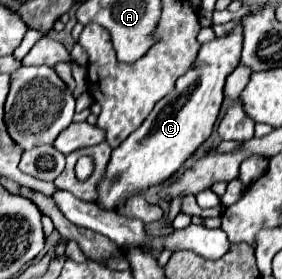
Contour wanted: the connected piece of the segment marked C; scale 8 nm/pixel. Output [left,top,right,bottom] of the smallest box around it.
[96,23,240,211]

